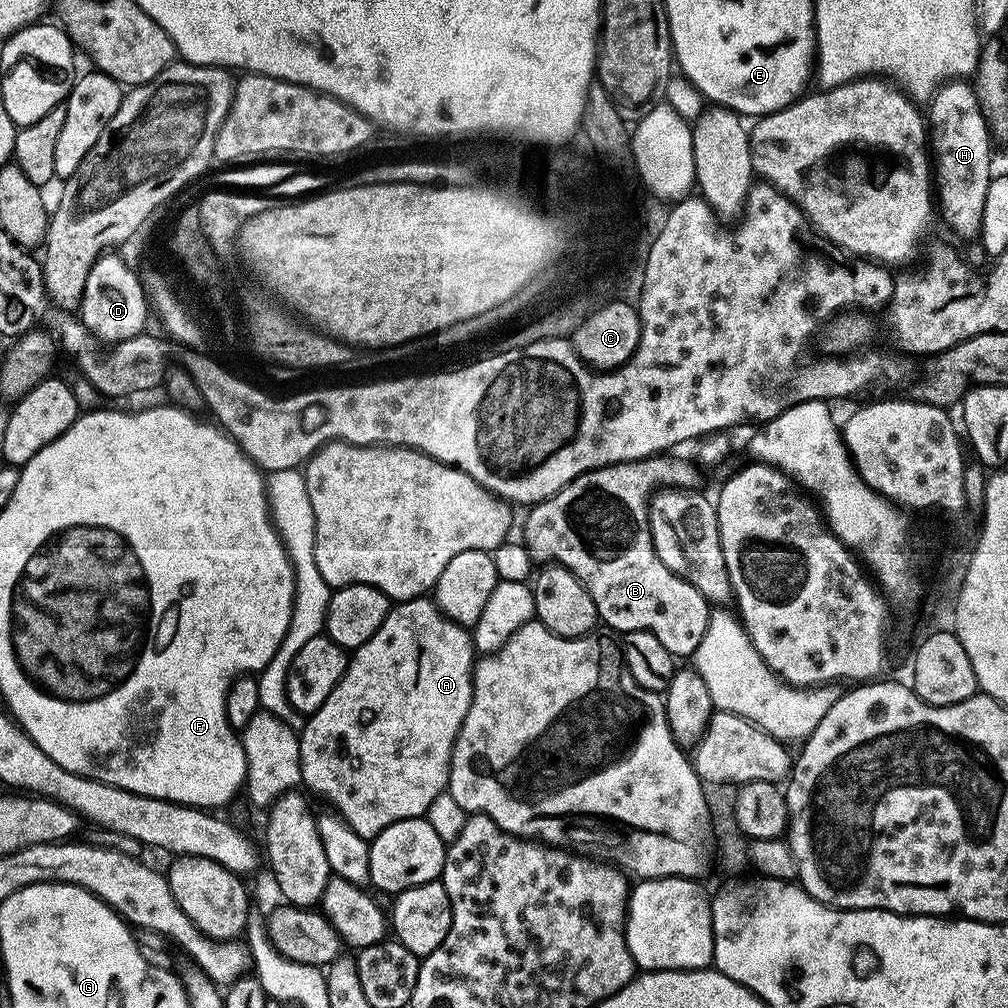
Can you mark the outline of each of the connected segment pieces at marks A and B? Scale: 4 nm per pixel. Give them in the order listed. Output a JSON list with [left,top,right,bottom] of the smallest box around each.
[[300,595,474,841],[524,454,710,658]]

